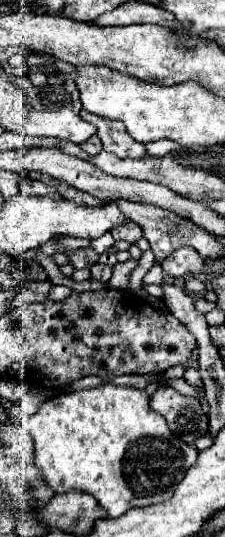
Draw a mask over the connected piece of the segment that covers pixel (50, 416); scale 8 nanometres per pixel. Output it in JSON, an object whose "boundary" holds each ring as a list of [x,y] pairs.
{"boundary":[[[106,384],[92,390],[60,394],[44,402],[28,420],[28,430],[34,440],[36,468],[44,474],[50,488],[56,494],[70,490],[92,494],[110,518],[118,518],[130,508],[144,508],[172,498],[176,484],[180,484],[188,468],[196,464],[198,450],[176,440],[166,420],[150,408],[148,400],[146,390]]]}

